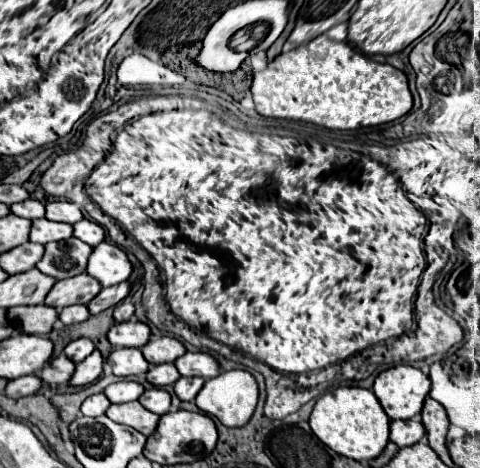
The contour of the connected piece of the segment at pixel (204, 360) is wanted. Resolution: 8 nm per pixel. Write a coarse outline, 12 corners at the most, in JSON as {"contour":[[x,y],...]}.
{"contour":[[186,352],[176,362],[182,376],[218,376],[208,352]]}

